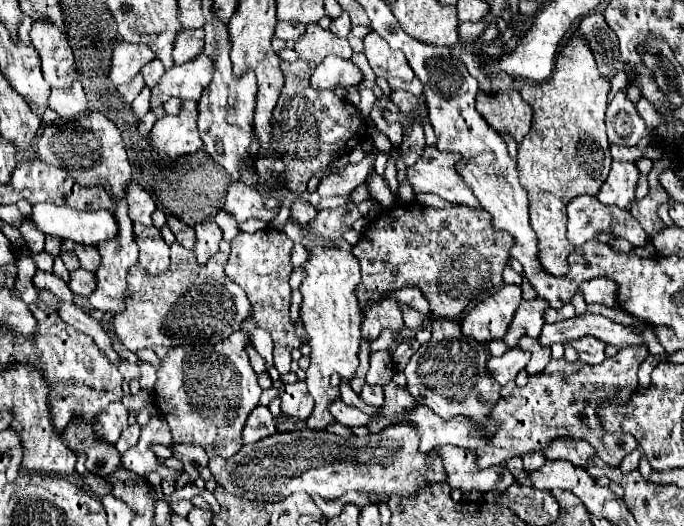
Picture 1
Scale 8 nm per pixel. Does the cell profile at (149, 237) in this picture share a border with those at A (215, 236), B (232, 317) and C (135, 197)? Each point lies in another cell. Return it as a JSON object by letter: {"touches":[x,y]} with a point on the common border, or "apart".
{"A":"apart","B":{"touches":[161,272]},"C":{"touches":[143,224]}}

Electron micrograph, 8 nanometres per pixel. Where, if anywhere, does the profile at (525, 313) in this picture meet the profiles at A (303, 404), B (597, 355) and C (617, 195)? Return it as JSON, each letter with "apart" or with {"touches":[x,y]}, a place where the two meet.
{"A":"apart","B":"apart","C":"apart"}

